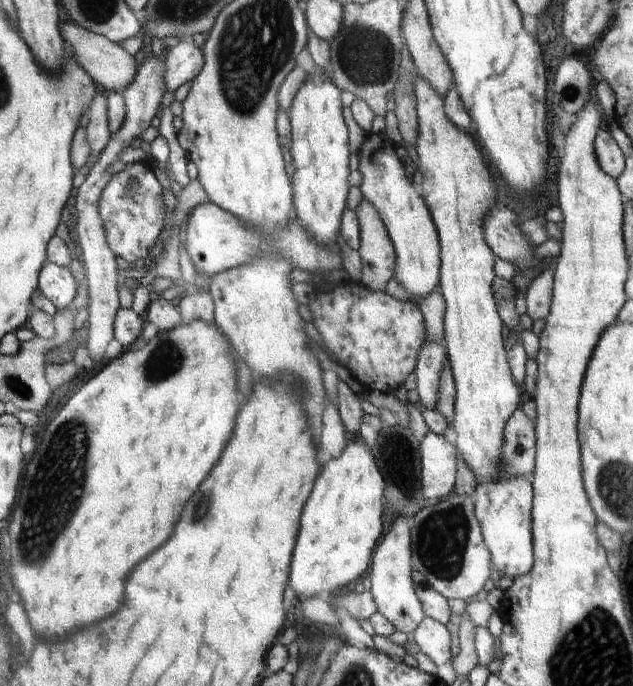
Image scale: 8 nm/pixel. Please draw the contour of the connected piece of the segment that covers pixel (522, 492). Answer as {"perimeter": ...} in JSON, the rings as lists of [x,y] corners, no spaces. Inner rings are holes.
{"perimeter":[[[514,478],[506,482],[491,480],[477,485],[471,494],[476,506],[477,519],[481,524],[482,536],[493,557],[493,566],[498,575],[510,580],[524,576],[532,570],[532,483],[526,478]]]}

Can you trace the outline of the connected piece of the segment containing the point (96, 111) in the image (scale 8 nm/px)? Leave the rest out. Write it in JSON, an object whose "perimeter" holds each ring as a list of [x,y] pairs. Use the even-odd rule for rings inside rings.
{"perimeter":[[[106,92],[97,93],[88,114],[90,118],[90,124],[87,126],[88,140],[92,146],[90,164],[96,164],[114,136],[110,130],[110,99]]]}

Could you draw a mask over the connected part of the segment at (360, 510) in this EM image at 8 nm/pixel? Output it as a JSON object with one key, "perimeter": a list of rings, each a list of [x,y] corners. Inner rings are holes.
{"perimeter":[[[360,435],[349,437],[340,456],[330,458],[320,476],[318,476],[318,488],[314,488],[310,504],[306,504],[306,516],[302,516],[302,536],[298,536],[298,556],[294,556],[294,580],[290,580],[292,588],[300,598],[310,598],[326,590],[330,594],[324,594],[322,597],[330,598],[338,594],[342,586],[347,586],[356,578],[360,578],[370,566],[370,560],[373,560],[382,536],[382,512],[384,512],[382,498],[386,482],[376,466],[372,450],[366,446]]]}

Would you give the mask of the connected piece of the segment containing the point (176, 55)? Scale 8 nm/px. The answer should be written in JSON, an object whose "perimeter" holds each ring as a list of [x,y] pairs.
{"perimeter":[[[182,38],[169,48],[164,60],[166,66],[166,88],[170,92],[178,89],[187,82],[192,82],[201,74],[205,60],[200,48],[193,42],[193,38]]]}

